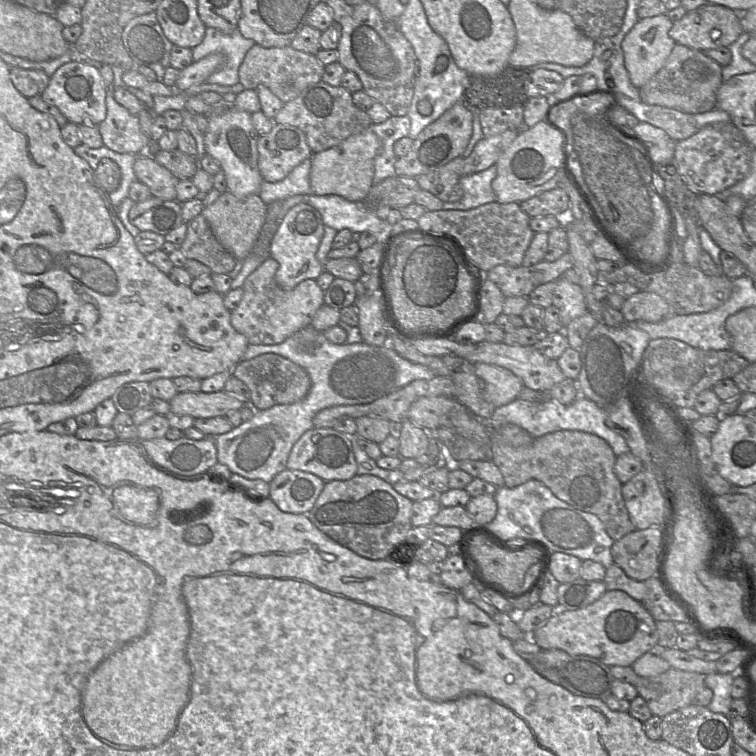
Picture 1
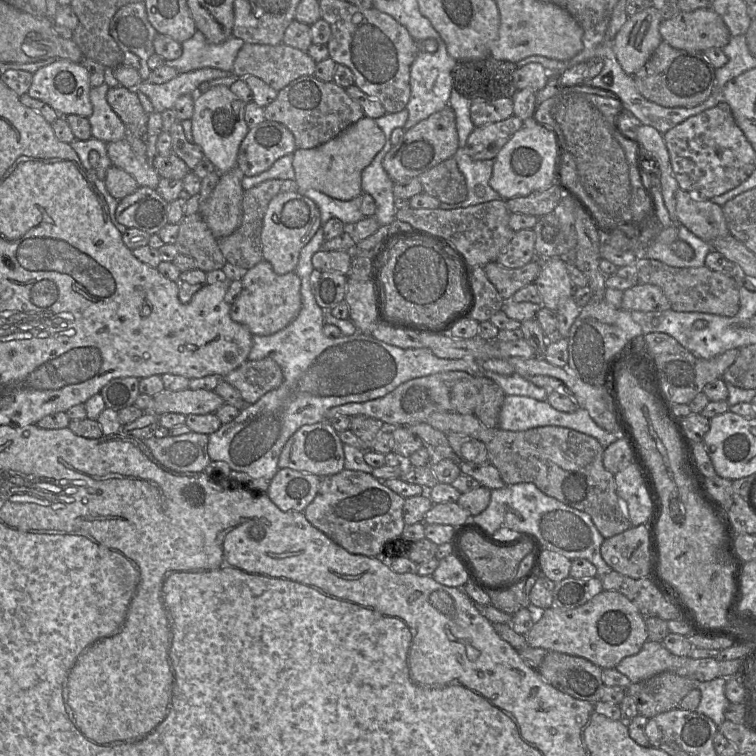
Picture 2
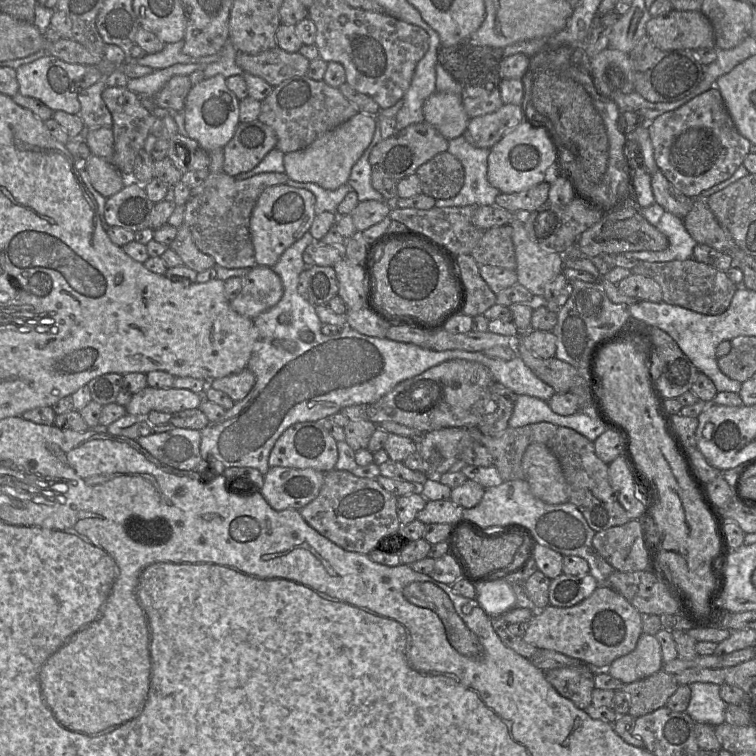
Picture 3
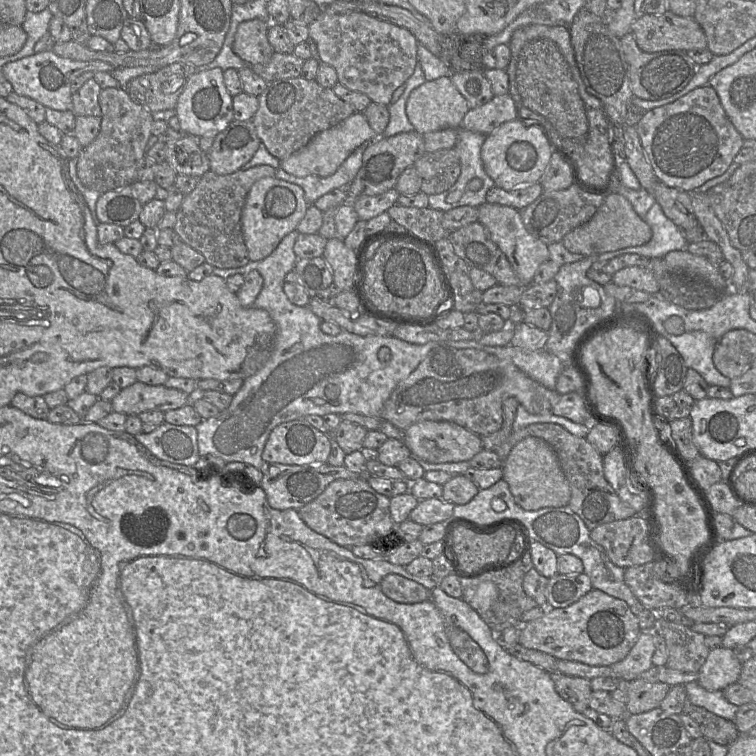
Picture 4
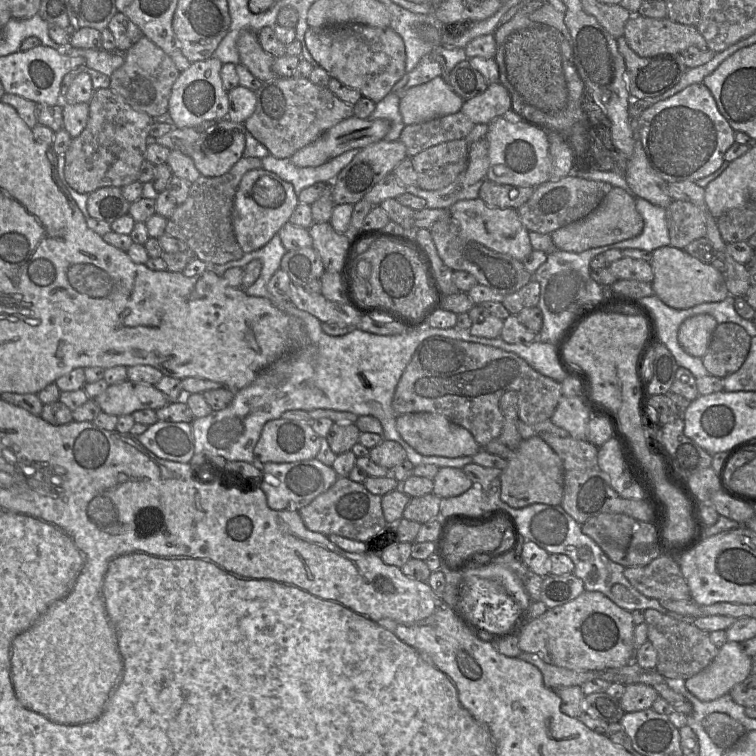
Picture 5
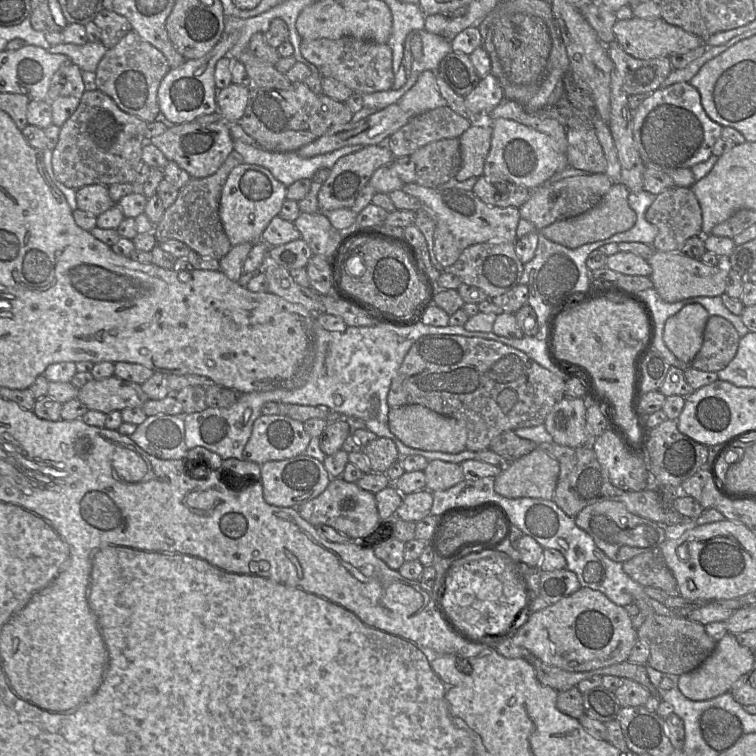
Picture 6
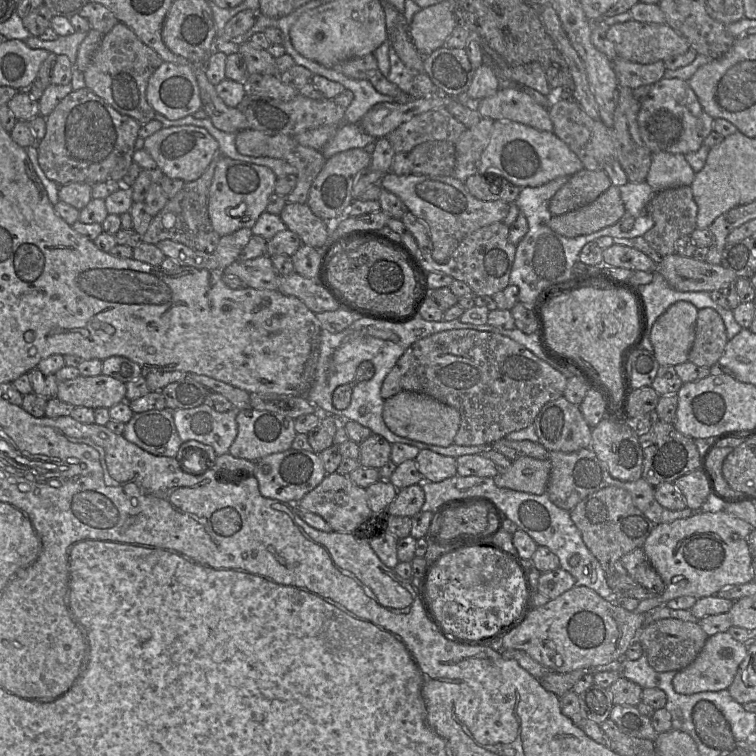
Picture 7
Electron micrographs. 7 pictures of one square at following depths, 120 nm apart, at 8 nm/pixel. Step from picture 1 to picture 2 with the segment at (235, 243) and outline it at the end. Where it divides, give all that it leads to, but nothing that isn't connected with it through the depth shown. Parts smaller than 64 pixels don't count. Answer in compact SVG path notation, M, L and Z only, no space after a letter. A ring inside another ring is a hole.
M237 167L222 174L210 197L200 207L198 213L216 239L231 235L240 224L244 176Z

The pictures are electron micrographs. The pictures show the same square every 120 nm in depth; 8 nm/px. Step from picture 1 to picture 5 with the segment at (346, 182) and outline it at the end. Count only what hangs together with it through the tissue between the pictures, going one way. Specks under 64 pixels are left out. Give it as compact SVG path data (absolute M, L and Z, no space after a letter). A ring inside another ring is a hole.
M353 115L298 150L290 160L298 167L317 167L348 150L362 149L384 140L390 127L390 122L385 119L368 120Z

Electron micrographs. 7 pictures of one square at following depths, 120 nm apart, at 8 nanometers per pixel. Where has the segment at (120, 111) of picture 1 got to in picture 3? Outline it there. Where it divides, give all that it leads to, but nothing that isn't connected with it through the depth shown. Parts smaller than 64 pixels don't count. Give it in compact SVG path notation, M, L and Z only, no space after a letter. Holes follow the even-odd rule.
M102 74L98 82L79 92L78 115L82 118L85 129L112 128L112 115L102 99L102 92L106 87Z

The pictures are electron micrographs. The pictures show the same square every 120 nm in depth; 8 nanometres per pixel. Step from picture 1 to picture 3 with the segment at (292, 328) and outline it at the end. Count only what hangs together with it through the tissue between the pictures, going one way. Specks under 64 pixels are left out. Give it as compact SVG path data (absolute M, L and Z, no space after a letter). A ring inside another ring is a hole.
M256 265L243 277L243 287L230 305L238 314L253 320L275 306L282 296L281 278L270 267Z

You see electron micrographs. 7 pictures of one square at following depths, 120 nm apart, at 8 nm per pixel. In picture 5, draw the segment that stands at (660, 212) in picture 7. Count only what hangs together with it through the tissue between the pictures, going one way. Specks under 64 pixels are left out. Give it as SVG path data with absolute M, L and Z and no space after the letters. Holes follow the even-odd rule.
M674 200L665 210L670 246L684 250L694 240L706 237L704 214L692 203Z

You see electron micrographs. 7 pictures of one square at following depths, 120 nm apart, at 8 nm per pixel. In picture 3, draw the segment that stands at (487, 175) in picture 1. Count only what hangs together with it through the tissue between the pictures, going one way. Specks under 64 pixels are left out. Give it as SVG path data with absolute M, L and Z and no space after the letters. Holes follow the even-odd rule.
M463 135L449 140L448 150L464 168L464 184L458 195L436 199L435 207L492 206L501 192L487 179L490 149L472 146Z

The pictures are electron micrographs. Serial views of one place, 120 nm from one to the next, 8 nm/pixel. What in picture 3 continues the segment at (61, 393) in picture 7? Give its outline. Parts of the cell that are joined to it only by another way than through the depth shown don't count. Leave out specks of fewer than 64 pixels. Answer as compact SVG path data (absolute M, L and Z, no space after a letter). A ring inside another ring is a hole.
M147 386L133 394L125 408L129 414L145 418L152 411L175 414L182 410L200 408L203 401L203 394L189 389Z

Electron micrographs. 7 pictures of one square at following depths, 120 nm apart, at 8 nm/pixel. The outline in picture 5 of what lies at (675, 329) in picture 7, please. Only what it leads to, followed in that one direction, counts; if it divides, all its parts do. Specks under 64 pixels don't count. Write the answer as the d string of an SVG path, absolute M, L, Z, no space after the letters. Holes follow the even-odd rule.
M708 314L689 317L678 329L678 342L687 354L702 358L707 352L717 325L714 317Z

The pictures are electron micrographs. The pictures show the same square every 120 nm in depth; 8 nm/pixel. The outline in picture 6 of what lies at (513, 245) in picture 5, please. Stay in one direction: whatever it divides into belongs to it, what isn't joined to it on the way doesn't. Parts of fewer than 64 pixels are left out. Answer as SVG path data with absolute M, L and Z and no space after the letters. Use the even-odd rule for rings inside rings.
M416 182L405 183L401 189L408 195L418 198L423 206L432 210L436 216L434 232L434 253L443 266L452 265L461 252L470 245L478 243L515 243L519 223L519 208L489 206L482 202L472 191L446 188L424 187Z

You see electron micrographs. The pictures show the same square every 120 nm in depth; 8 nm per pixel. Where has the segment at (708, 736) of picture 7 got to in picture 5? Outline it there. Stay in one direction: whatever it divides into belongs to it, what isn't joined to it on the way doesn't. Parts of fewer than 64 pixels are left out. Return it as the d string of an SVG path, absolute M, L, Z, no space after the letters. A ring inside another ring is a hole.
M719 712L706 716L703 727L712 742L724 751L733 747L747 732L739 721Z

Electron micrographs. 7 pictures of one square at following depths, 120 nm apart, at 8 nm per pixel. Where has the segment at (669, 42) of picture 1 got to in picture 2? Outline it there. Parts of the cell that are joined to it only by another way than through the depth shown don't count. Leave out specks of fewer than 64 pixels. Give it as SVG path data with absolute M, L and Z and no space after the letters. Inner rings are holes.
M654 6L628 15L613 40L613 50L626 74L638 72L663 41L659 32L662 20Z

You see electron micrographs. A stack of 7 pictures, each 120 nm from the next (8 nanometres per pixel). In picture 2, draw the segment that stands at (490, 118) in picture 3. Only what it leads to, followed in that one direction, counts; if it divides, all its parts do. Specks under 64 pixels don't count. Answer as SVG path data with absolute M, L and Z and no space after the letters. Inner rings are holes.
M513 114L505 120L475 127L464 150L474 160L494 159L523 125L524 122Z

